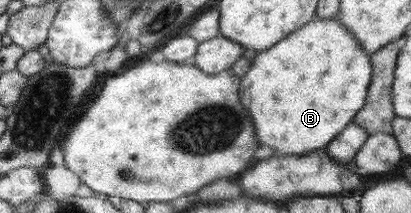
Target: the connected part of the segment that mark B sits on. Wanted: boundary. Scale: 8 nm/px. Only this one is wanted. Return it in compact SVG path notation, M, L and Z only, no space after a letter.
M336 16L333 18L314 18L303 24L298 30L285 36L280 42L270 48L259 52L253 60L252 67L242 78L240 84L240 103L249 112L256 129L257 142L259 146L270 146L274 150L273 156L284 154L304 154L325 148L332 139L340 135L348 124L353 122L356 113L366 104L366 96L370 82L372 81L372 62L370 56L365 52L361 42L339 21Z

